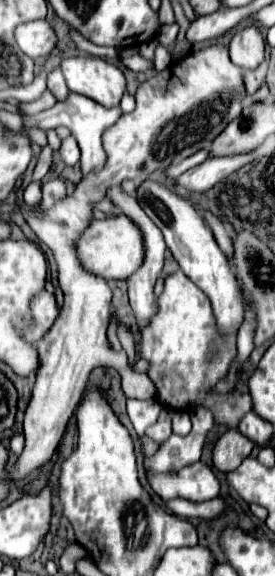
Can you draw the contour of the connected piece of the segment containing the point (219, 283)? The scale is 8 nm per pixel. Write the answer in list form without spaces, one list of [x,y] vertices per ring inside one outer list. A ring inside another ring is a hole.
[[[144,180],[138,186],[138,202],[142,210],[150,216],[150,220],[162,230],[166,246],[172,250],[182,272],[210,298],[220,332],[222,334],[238,332],[238,326],[244,316],[244,308],[236,286],[236,278],[228,266],[224,252],[218,248],[212,232],[206,228],[200,214],[184,198],[180,198],[178,194],[170,192],[168,188],[152,180]]]

